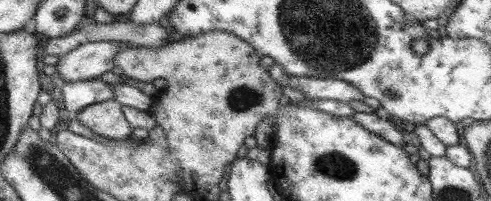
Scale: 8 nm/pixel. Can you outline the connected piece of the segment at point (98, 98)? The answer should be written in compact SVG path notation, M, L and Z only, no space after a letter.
M101 78L65 82L59 86L66 109L74 116L88 106L114 99L113 85Z

